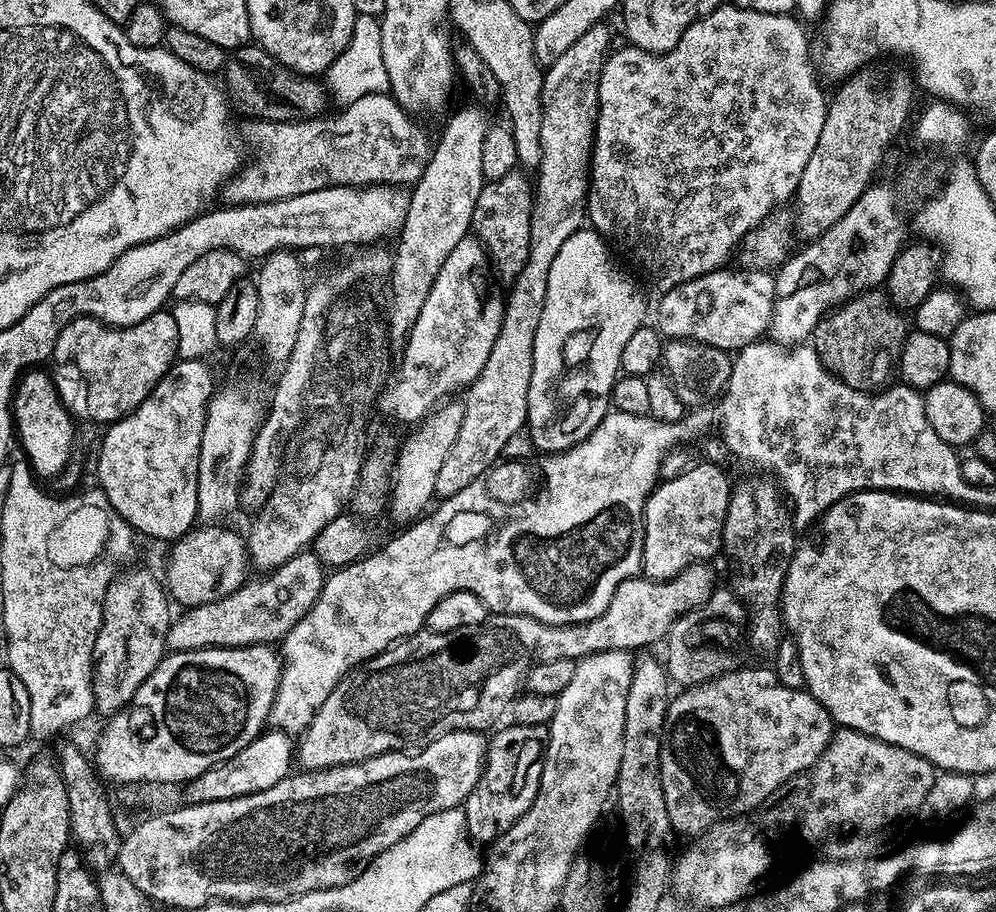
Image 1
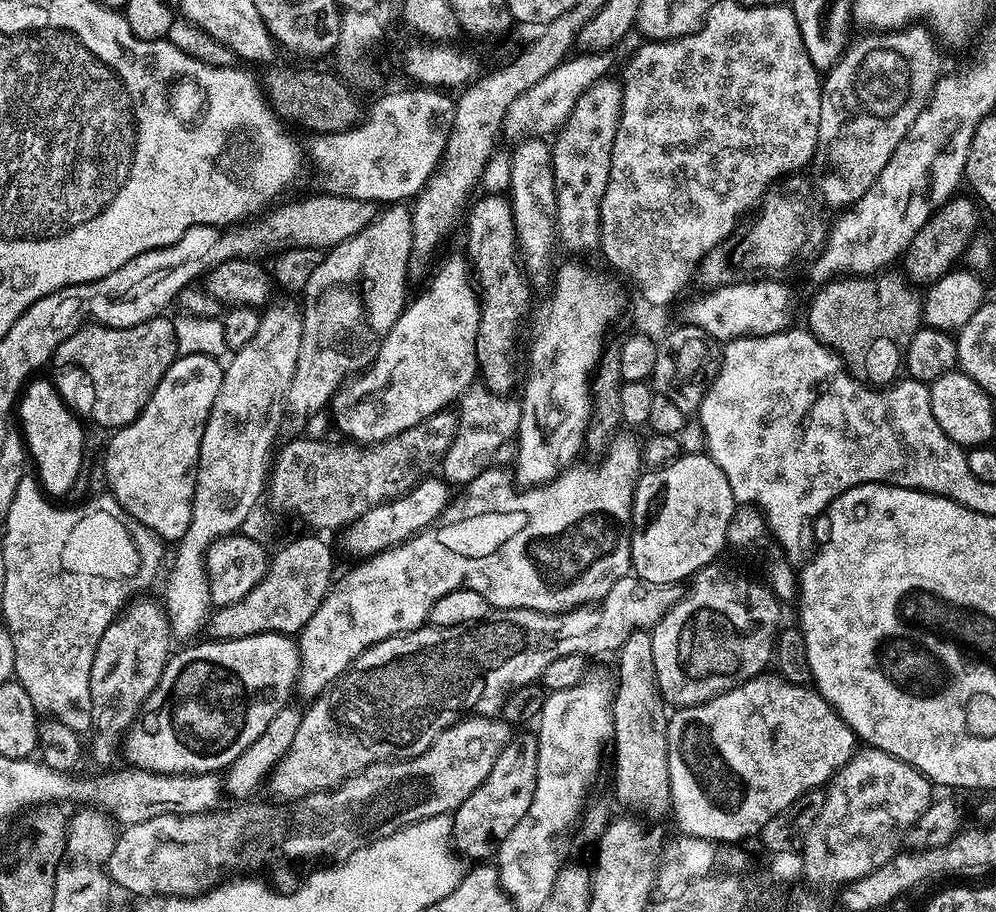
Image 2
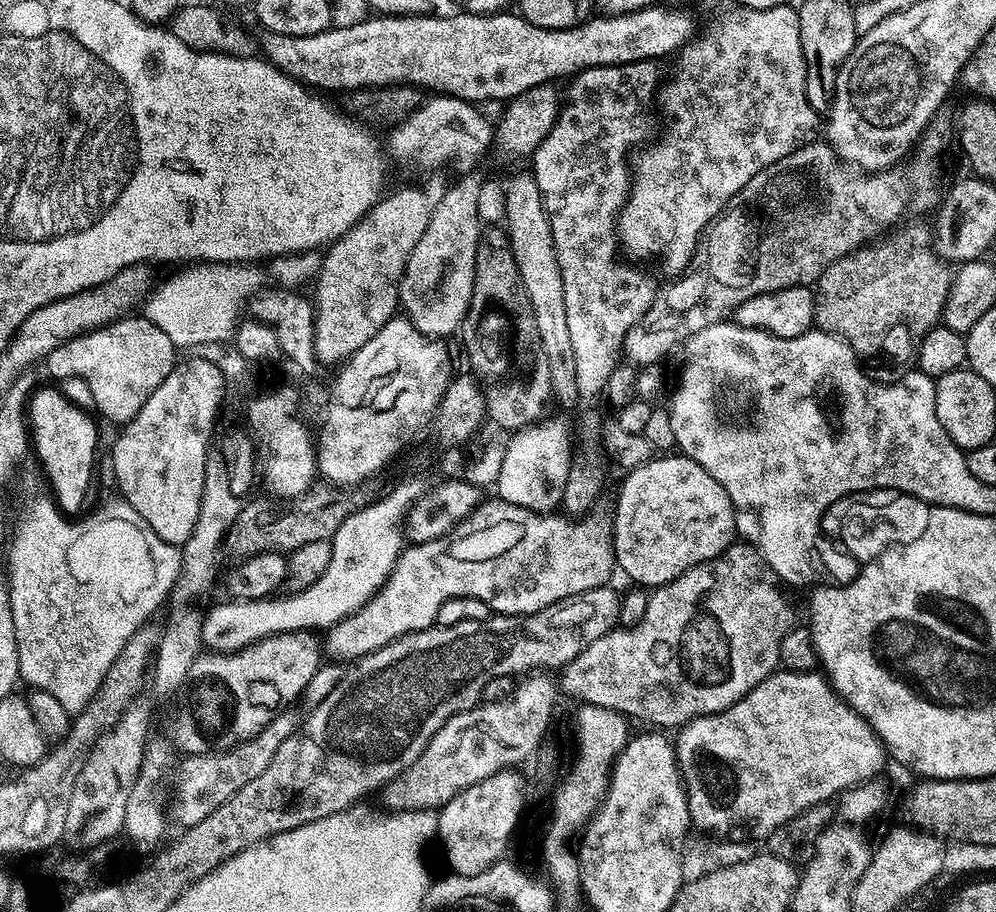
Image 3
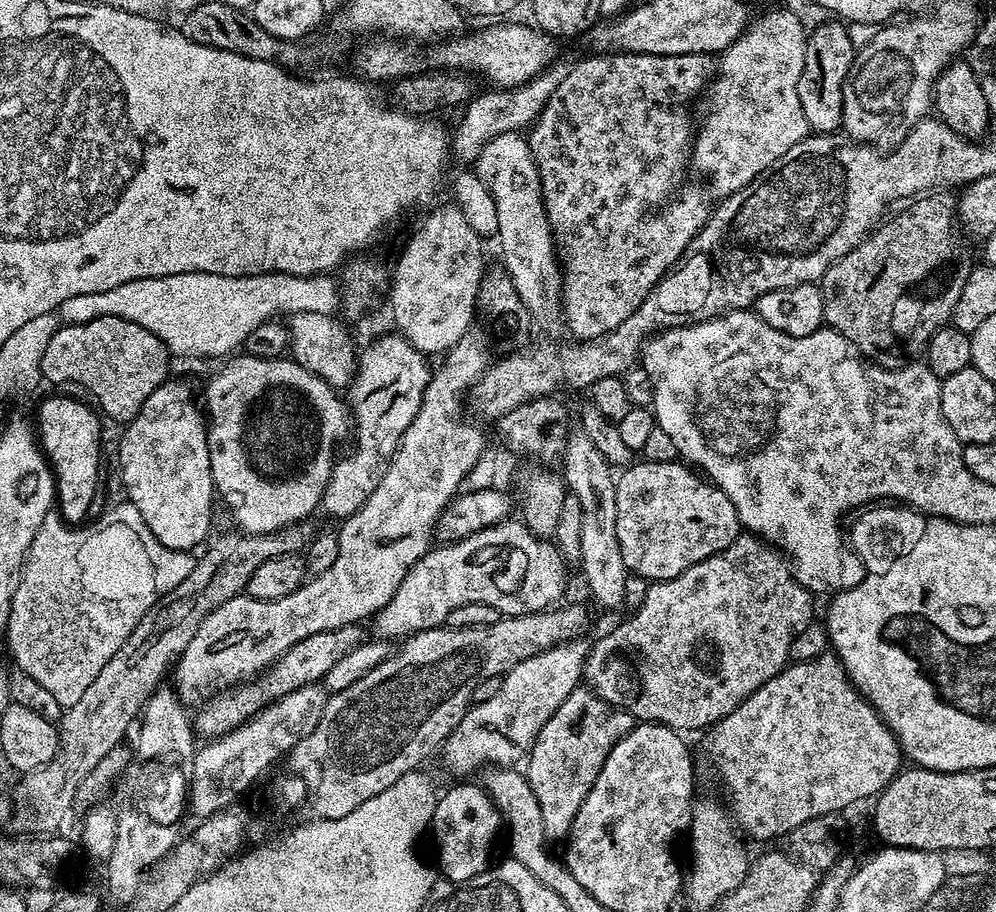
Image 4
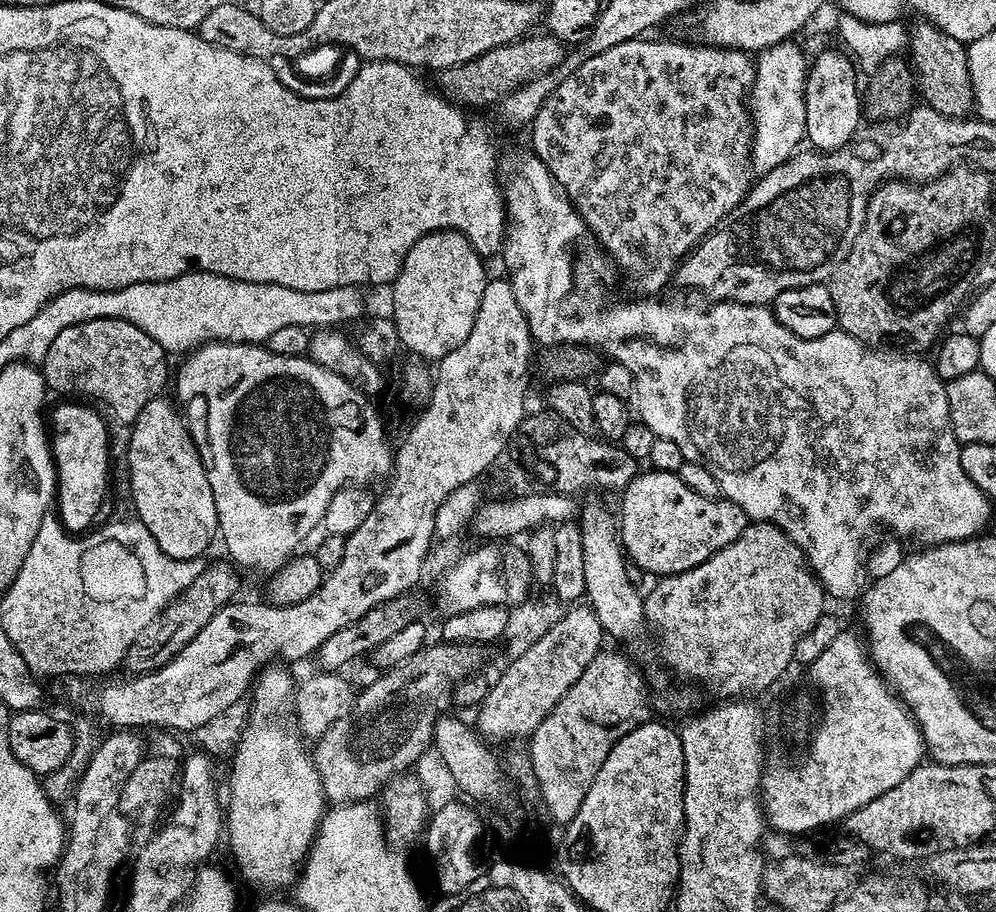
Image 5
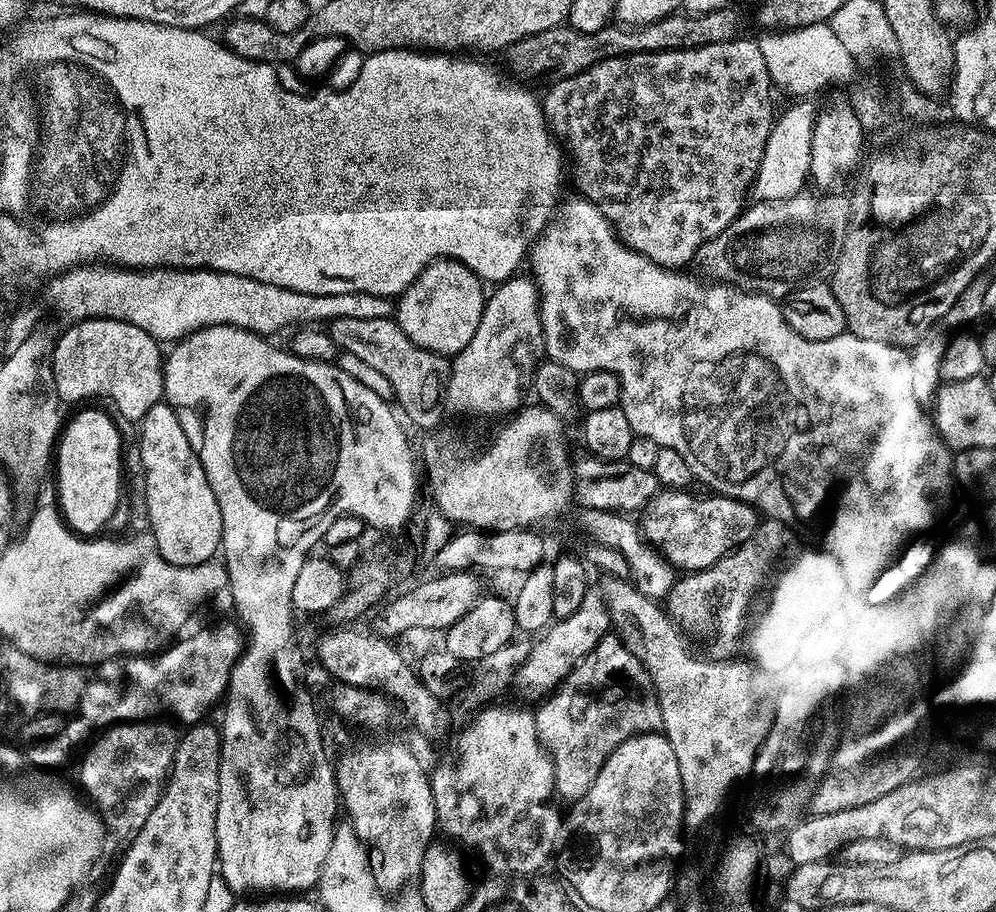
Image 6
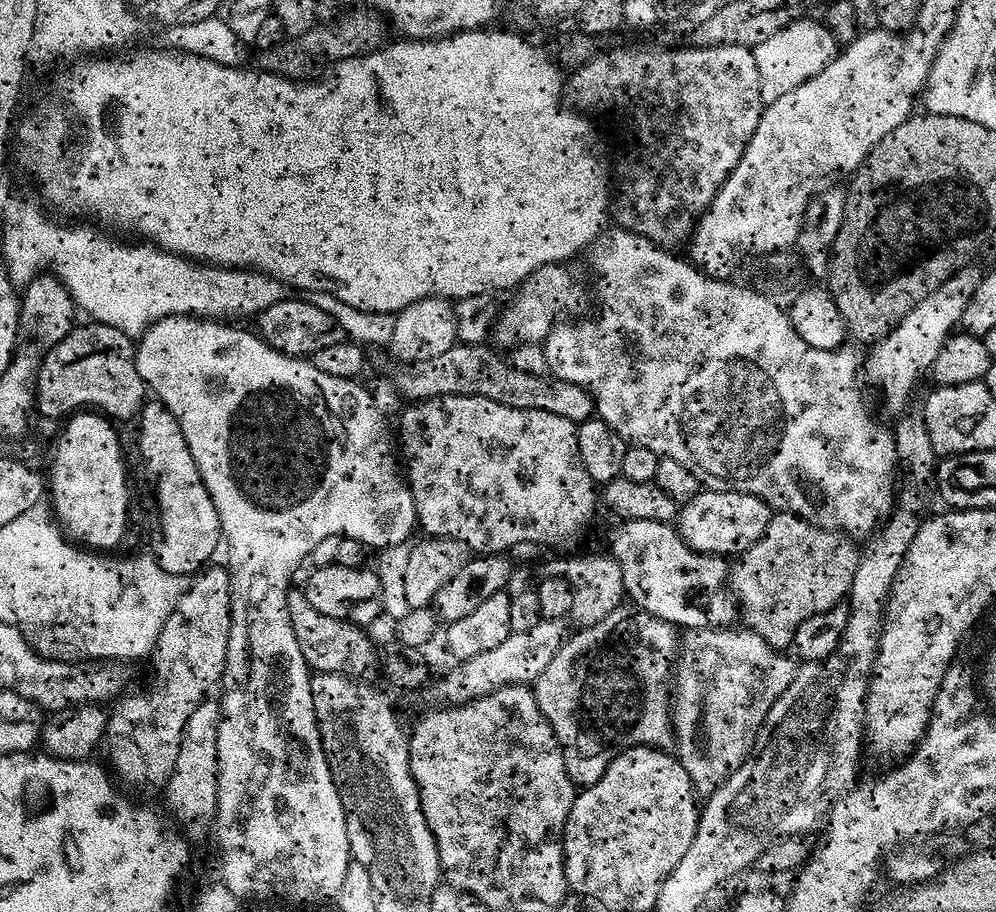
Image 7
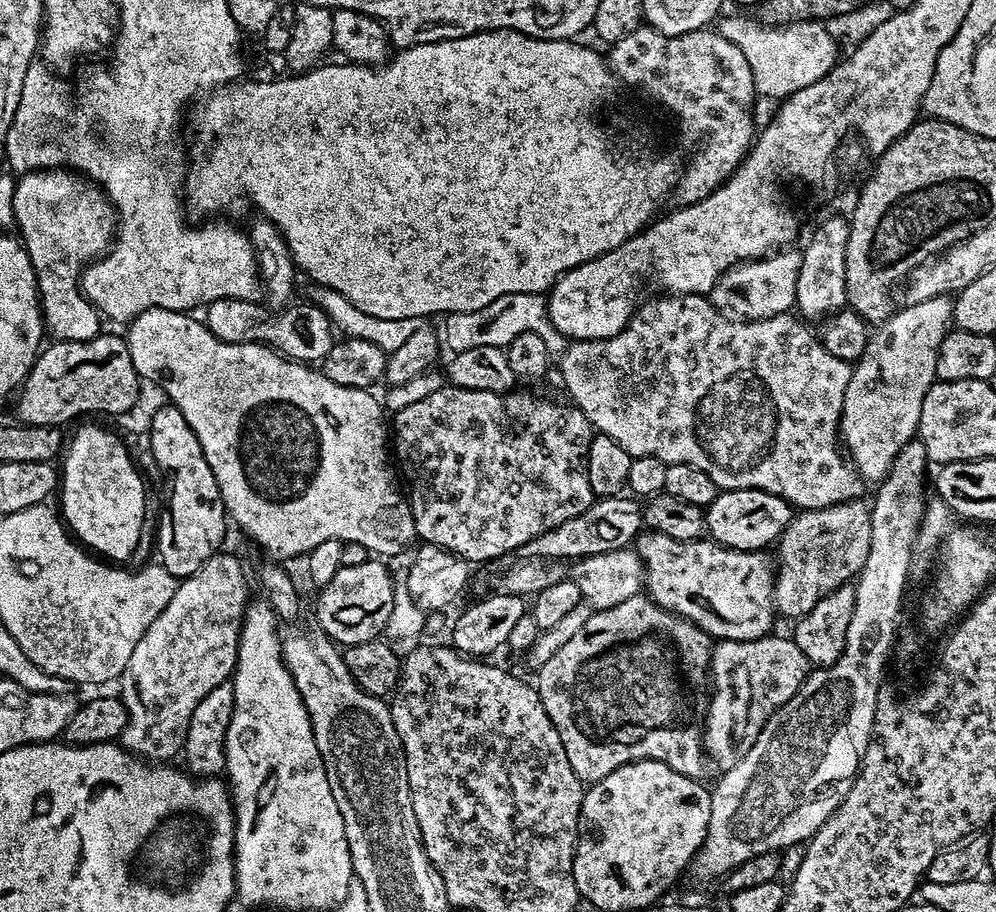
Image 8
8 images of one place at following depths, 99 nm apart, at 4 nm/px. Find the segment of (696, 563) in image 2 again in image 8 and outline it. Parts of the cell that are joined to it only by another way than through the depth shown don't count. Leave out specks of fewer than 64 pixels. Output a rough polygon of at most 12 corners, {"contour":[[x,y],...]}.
{"contour":[[757,488],[717,491],[704,514],[724,548],[775,545],[794,515]]}

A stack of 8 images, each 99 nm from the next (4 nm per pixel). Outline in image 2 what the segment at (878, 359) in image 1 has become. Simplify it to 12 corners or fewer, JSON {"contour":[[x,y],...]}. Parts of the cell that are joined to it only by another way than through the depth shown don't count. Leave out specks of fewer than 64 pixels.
{"contour":[[892,271],[833,278],[807,331],[869,386],[901,375],[924,319]]}

